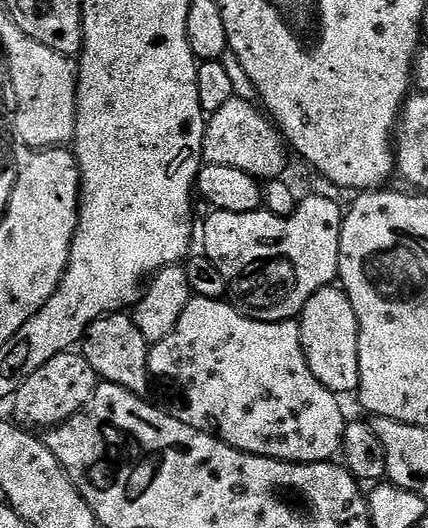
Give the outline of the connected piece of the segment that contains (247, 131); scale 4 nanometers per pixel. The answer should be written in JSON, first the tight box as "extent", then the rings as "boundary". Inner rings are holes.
{"extent":[203,97,288,182],"boundary":[[[232,97],[207,119],[203,136],[203,163],[233,166],[256,179],[267,182],[279,179],[288,168],[283,137],[276,126],[251,101]]]}

